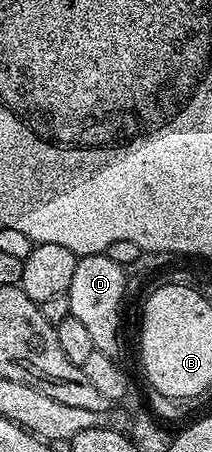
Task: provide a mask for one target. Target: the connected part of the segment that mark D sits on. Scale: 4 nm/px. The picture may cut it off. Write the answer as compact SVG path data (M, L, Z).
M104 255L80 256L71 277L68 295L70 299L69 314L79 317L83 325L91 332L91 341L96 350L104 355L118 356L121 339L121 311L125 303L126 268L115 265L111 257Z

